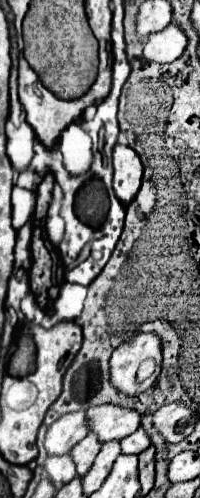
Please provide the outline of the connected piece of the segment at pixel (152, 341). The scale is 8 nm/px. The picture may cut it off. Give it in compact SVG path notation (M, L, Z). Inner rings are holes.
M140 332L134 338L130 338L128 342L120 344L110 358L110 380L114 384L114 388L118 388L120 392L128 394L128 396L136 396L144 390L148 390L156 378L158 372L161 372L162 364L162 340L158 334L152 332ZM152 358L155 362L155 370L150 378L146 380L138 380L136 372L140 362Z

